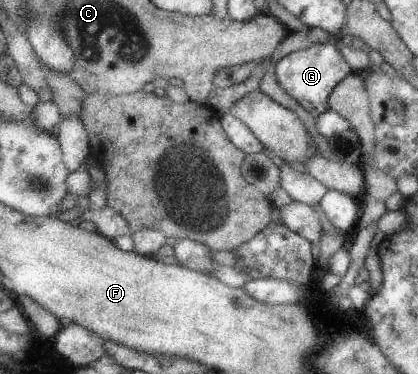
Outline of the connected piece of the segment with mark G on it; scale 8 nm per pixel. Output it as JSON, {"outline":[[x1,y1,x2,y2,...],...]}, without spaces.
{"outline":[[334,41,298,50,292,55,281,58,276,62,274,68,275,79,280,87,287,95,293,97,313,119,328,110,327,103,331,90,347,74,351,73,353,71,337,50]]}

